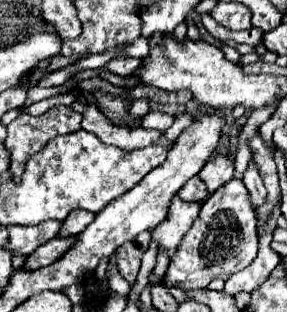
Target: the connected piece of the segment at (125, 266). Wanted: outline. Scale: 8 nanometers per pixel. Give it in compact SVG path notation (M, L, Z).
M142 232L134 240L122 244L122 248L118 248L118 254L116 254L118 270L128 280L130 286L134 286L134 282L136 282L142 254L148 250L148 244L150 244L150 232Z

